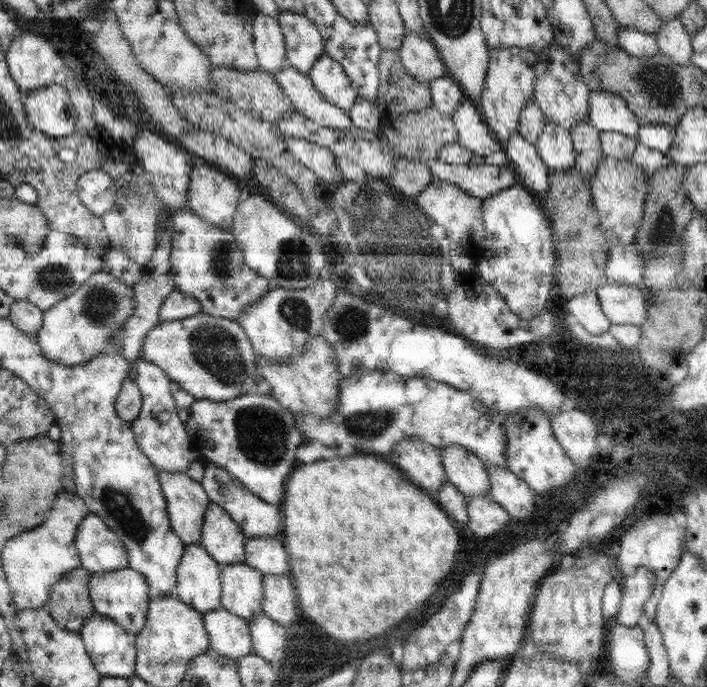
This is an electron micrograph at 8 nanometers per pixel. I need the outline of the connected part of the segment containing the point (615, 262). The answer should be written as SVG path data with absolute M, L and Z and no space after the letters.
M635 244L611 246L605 274L608 281L639 288L645 265L640 249Z

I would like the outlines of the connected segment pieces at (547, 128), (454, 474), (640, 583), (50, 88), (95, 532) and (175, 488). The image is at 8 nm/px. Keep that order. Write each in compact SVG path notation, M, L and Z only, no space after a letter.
M546 121L535 145L549 169L563 170L574 166L576 155L569 129Z
M453 444L443 449L441 457L447 482L453 484L463 495L470 498L489 494L487 468L473 451Z
M638 567L632 574L625 574L622 583L623 595L613 622L628 627L639 626L643 623L646 601L656 584L655 574L646 567Z
M49 84L24 94L23 105L29 123L50 136L77 134L76 109L66 87Z
M90 512L78 527L75 545L81 560L80 567L91 573L129 566L127 552L119 536L99 516Z
M165 470L157 473L173 531L185 545L198 544L204 515L211 503L206 491L188 473Z

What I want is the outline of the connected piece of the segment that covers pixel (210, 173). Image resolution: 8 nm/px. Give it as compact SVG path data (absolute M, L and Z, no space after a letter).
M205 162L193 167L187 204L198 217L228 230L232 227L243 184Z

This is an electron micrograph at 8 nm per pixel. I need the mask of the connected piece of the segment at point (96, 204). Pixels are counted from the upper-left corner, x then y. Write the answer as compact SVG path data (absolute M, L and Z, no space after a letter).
M102 168L86 171L77 180L77 196L92 214L102 217L116 204L117 186Z

